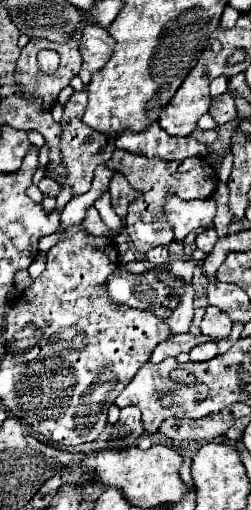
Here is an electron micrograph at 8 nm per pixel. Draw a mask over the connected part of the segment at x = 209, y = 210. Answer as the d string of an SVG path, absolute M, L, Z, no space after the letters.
M174 195L174 201L166 201L166 217L174 227L176 241L184 241L186 235L194 229L206 227L214 221L216 215L216 201L210 199L196 199L196 201L182 201Z

